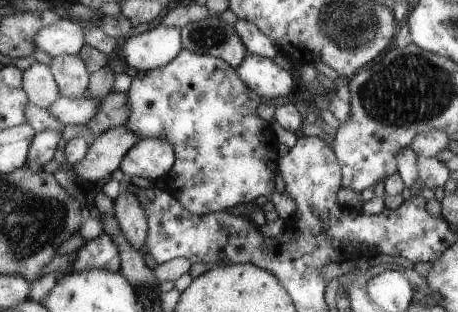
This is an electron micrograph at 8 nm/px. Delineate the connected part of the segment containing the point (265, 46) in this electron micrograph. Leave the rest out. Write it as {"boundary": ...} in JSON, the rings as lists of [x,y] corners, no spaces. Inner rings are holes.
{"boundary":[[[238,18],[232,27],[244,44],[244,49],[248,54],[270,58],[271,60],[277,55],[279,49],[267,35],[264,35],[259,30],[255,23],[249,22],[247,19]]]}

